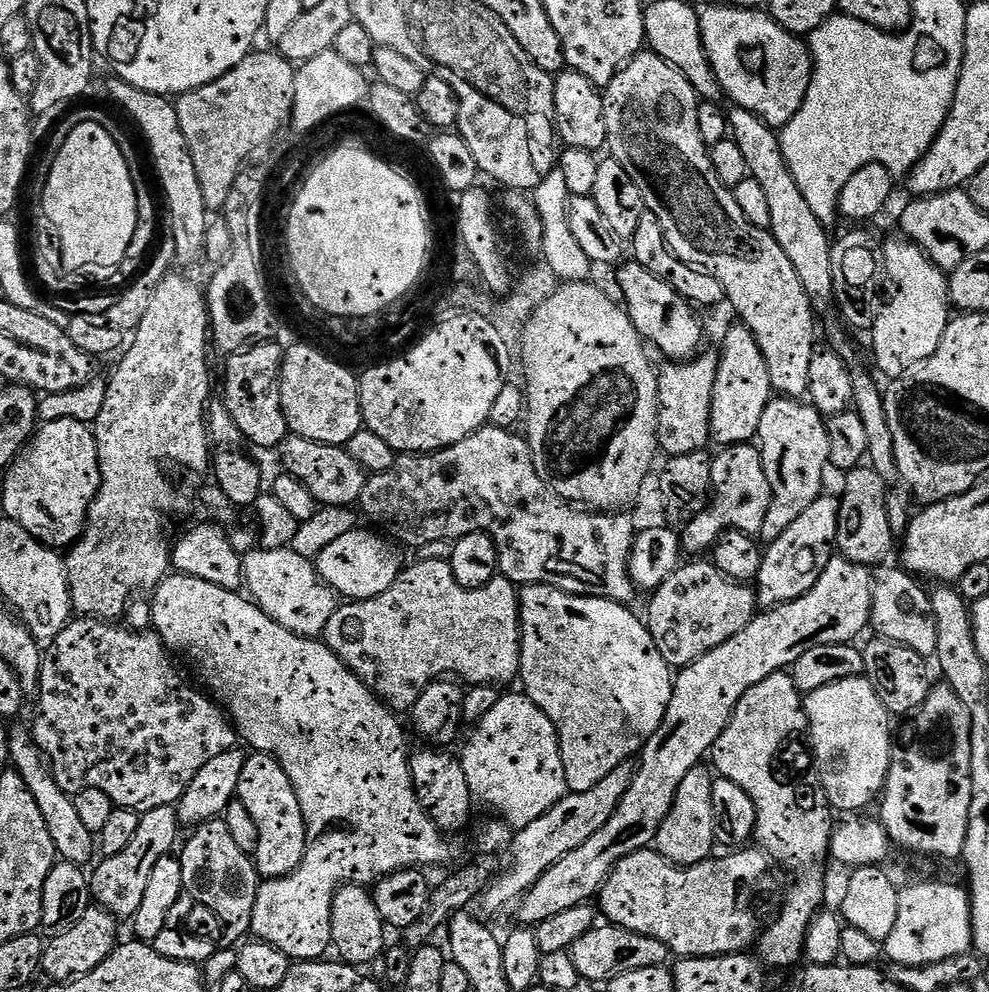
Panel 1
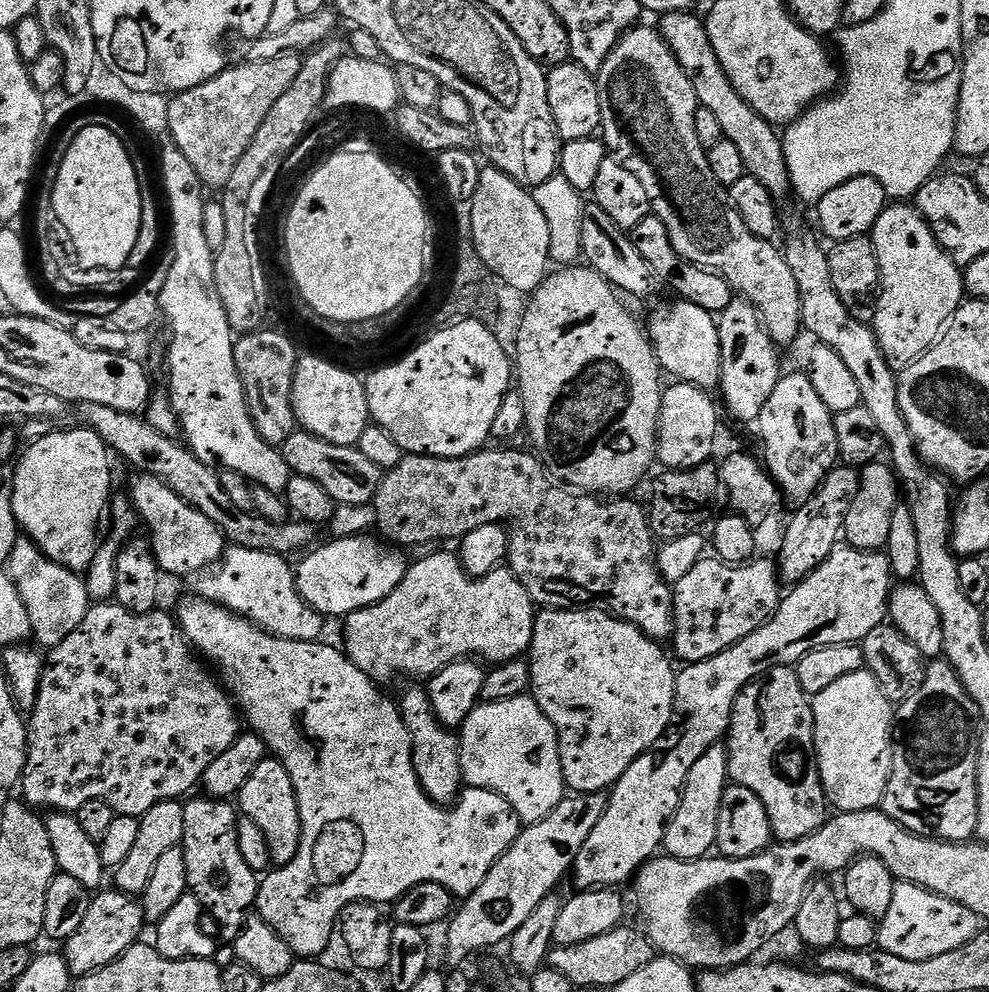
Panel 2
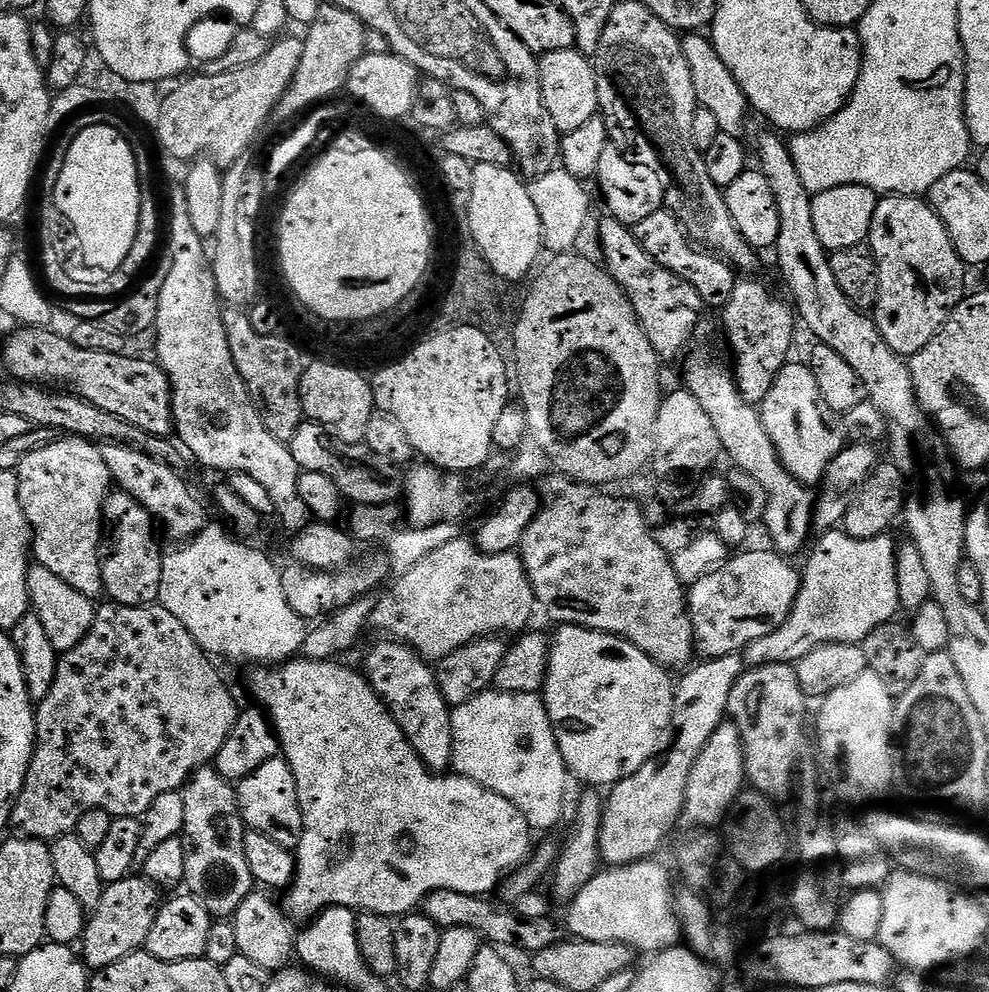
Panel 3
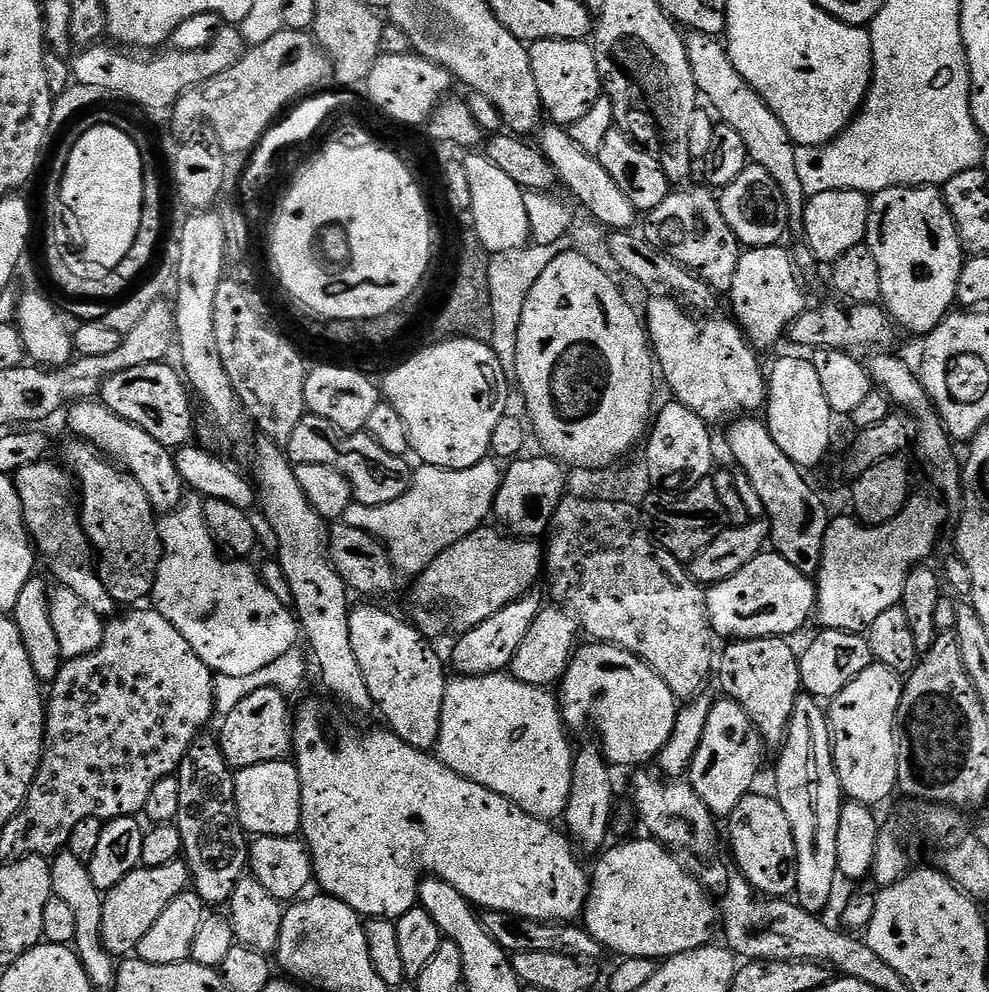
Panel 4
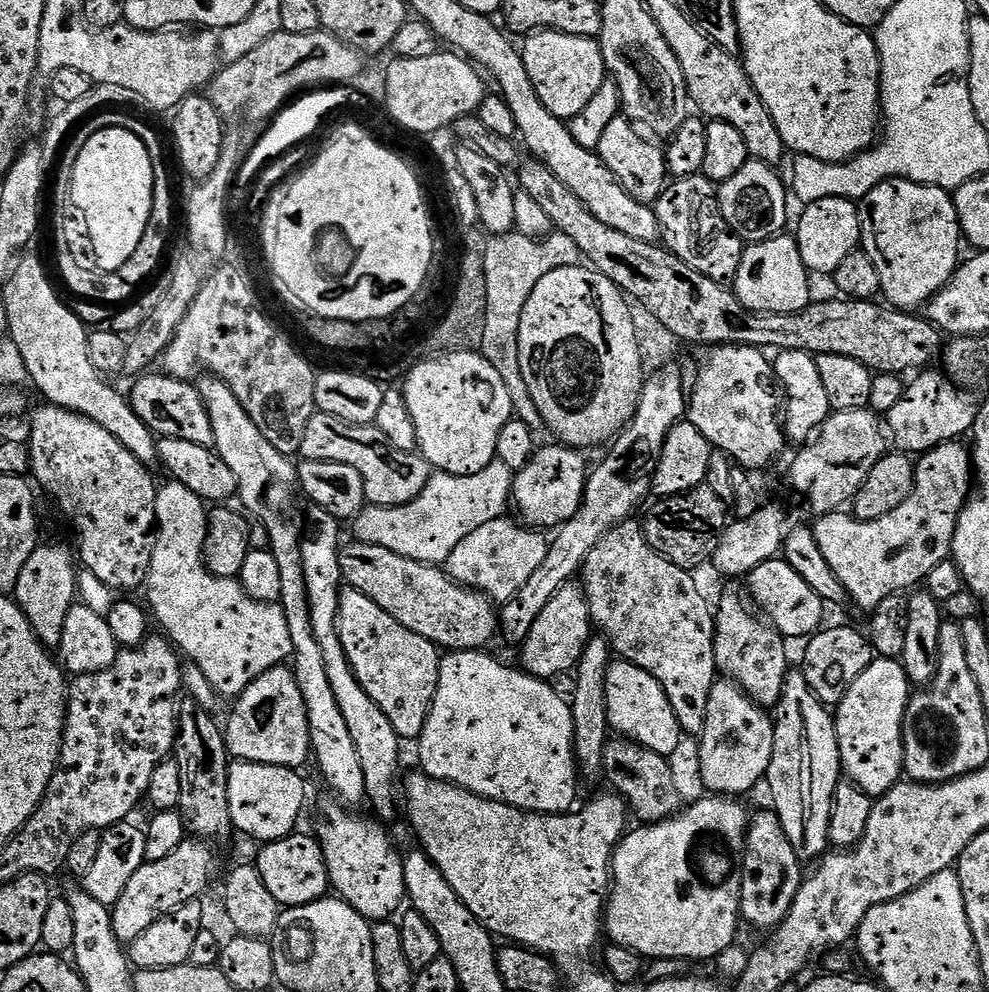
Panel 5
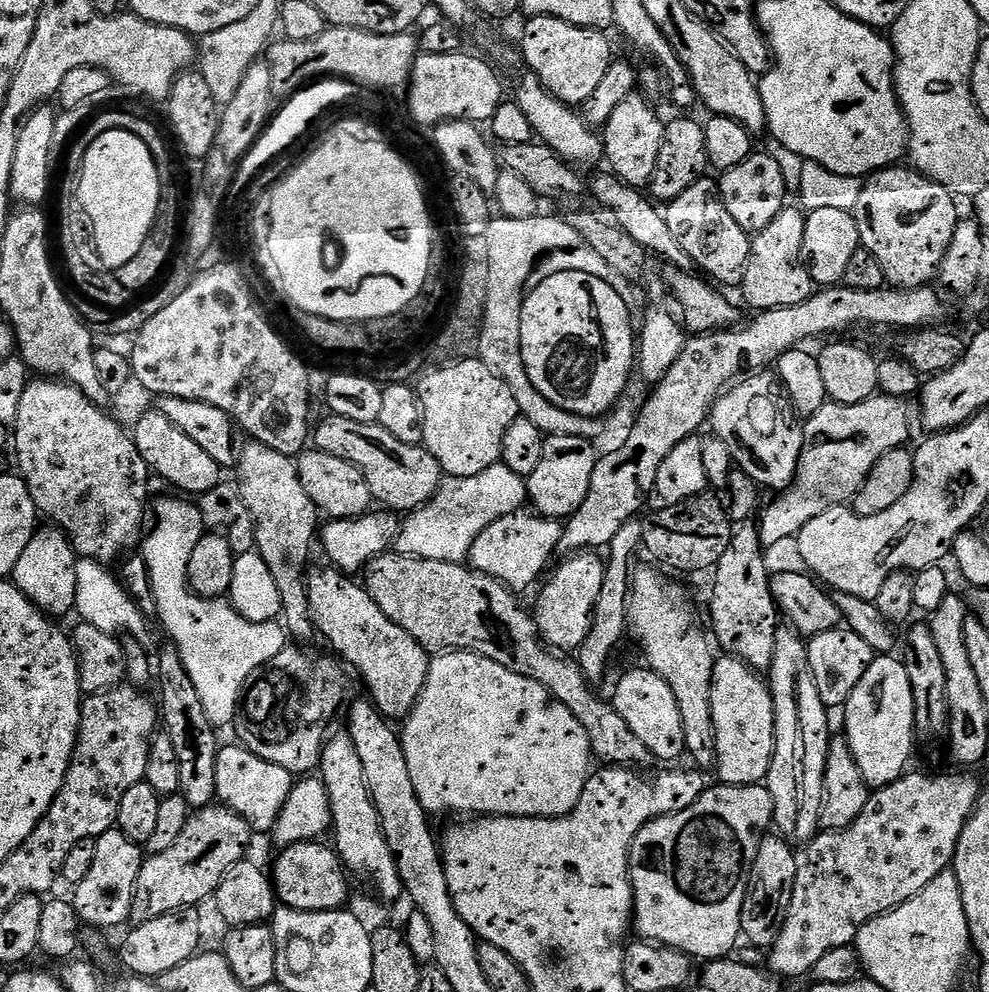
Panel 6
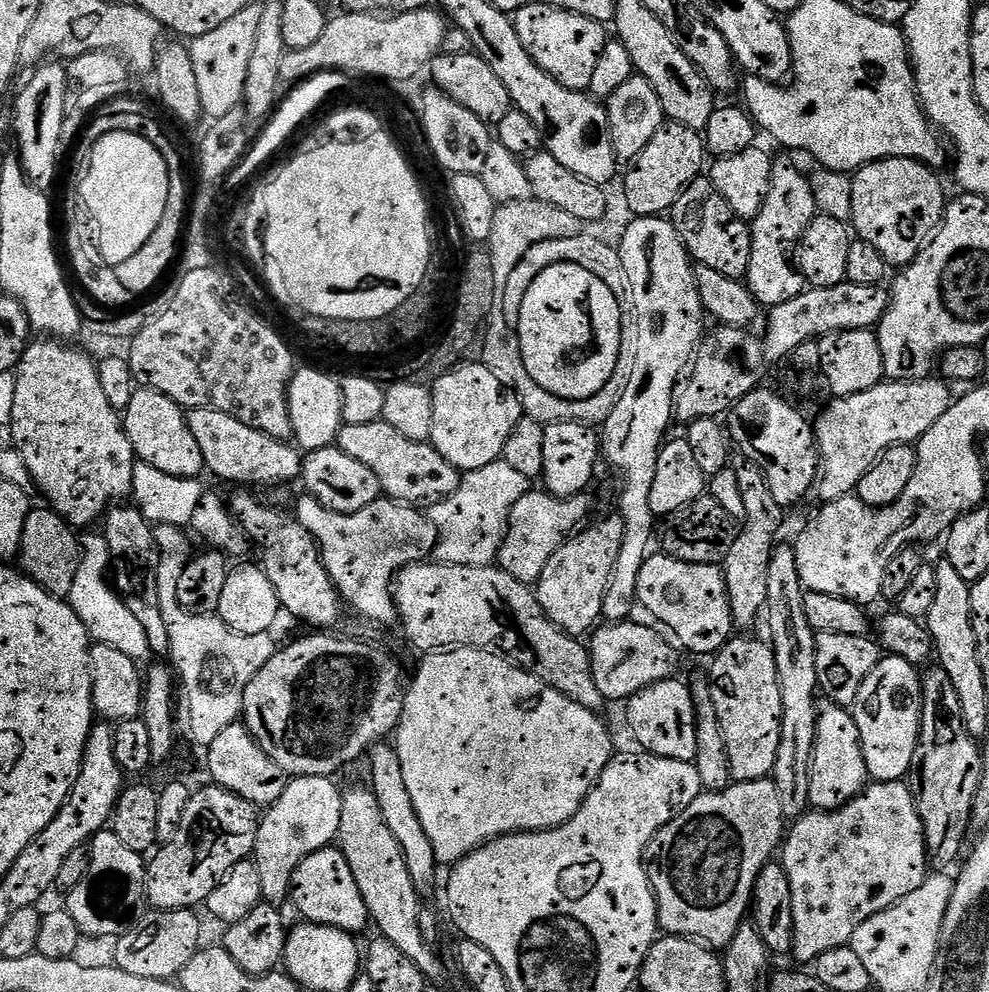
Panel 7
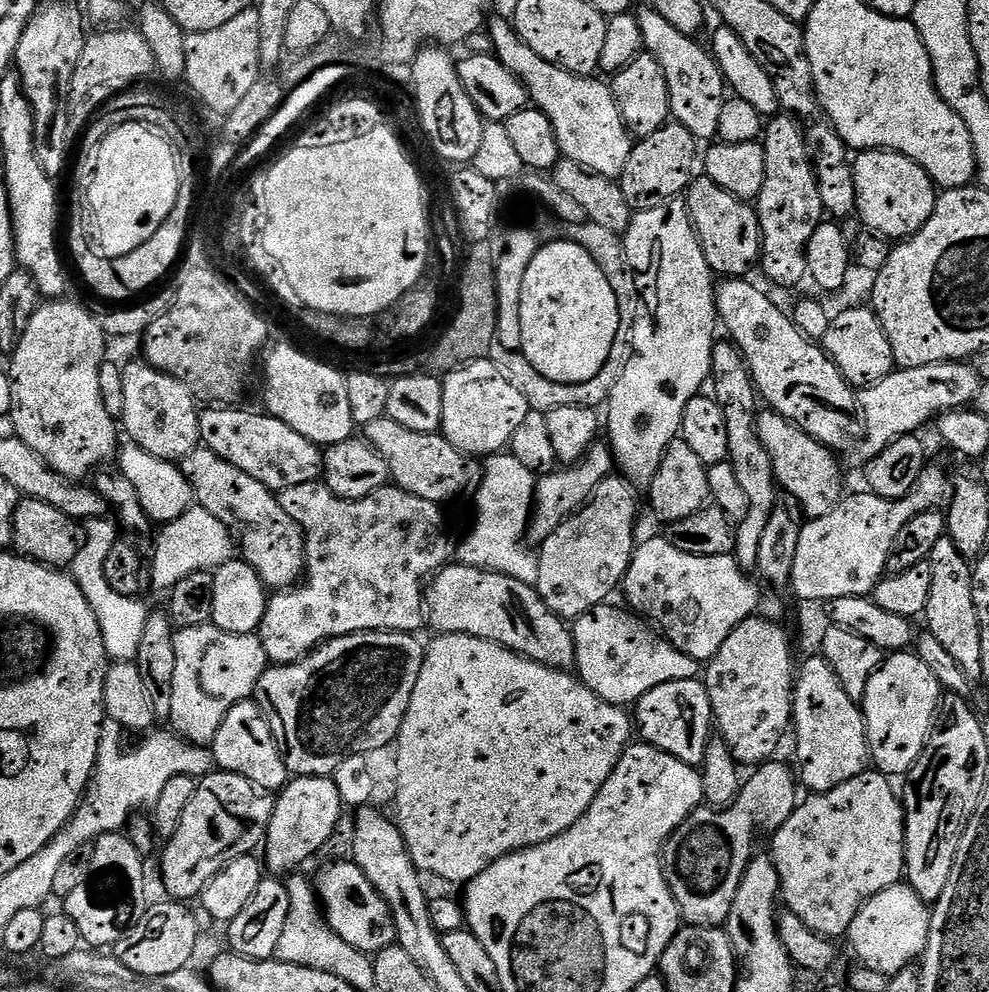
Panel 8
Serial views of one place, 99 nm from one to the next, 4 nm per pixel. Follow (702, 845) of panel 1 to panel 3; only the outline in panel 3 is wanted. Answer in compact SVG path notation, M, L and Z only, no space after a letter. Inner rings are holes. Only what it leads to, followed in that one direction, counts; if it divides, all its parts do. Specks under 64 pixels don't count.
M725 722L718 730L714 730L710 742L706 742L706 750L698 754L698 762L694 762L694 770L690 770L690 778L686 782L683 819L697 824L695 827L700 830L712 830L723 825L730 806L745 784L744 743L735 724Z

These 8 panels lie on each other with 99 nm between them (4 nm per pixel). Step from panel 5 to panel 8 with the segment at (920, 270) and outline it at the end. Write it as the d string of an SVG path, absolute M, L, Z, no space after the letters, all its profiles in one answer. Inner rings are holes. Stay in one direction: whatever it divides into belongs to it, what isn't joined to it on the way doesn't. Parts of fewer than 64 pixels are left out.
M869 148L853 159L852 173L856 191L855 215L860 216L863 227L871 233L892 242L900 242L920 232L934 214L938 189L932 183L930 174L926 174L918 162L897 152Z

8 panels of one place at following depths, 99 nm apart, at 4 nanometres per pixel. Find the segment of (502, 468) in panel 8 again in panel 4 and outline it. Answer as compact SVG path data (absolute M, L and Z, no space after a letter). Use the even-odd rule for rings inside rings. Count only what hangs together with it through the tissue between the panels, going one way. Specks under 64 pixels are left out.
M492 458L478 462L478 466L470 466L470 470L461 472L438 466L420 466L413 471L412 485L408 487L406 494L402 494L402 498L394 498L394 502L386 502L382 506L366 506L354 502L346 510L343 523L354 526L380 541L388 551L393 569L397 573L417 576L424 572L427 564L434 562L434 558L438 558L438 554L442 554L442 550L454 546L454 542L477 531L483 525L480 523L492 516L492 507L500 489L501 479L501 465Z

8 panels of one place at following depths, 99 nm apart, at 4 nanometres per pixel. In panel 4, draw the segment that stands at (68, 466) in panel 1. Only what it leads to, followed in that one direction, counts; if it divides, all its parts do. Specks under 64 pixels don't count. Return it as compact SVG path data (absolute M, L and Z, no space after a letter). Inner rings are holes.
M43 460L14 474L16 489L22 500L24 522L39 557L44 560L61 587L73 590L90 610L106 619L118 612L116 600L112 599L97 574L96 559L91 540L85 534L76 503L74 478L63 466Z

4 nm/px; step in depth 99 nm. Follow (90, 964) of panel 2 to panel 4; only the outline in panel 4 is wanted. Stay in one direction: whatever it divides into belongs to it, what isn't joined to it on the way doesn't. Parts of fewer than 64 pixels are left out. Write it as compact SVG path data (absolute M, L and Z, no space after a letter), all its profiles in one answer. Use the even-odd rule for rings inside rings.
M183 859L166 862L166 866L153 868L135 868L118 886L103 893L102 906L102 942L113 958L128 958L135 953L138 942L150 931L150 926L158 922L162 910L174 902L183 892L189 891L190 873L188 865Z

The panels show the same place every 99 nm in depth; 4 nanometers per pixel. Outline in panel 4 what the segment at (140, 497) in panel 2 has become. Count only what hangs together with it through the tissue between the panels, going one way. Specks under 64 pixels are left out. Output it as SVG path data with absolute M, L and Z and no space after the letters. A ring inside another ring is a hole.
M99 399L77 400L67 409L68 428L73 437L79 438L104 453L109 460L120 465L146 490L153 510L157 514L175 512L186 495L186 485L176 465L173 449L162 446L158 438L146 434L142 426L128 422ZM69 411L69 412L68 412Z

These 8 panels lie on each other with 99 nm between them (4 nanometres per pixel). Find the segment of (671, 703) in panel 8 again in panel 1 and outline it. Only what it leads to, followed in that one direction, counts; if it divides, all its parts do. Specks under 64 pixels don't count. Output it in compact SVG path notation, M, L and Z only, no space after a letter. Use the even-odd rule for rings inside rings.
M530 584L521 587L519 593L520 675L518 680L519 683L524 683L523 695L530 697L534 706L538 706L538 710L542 710L542 714L546 714L546 718L550 718L550 722L554 722L556 733L560 739L560 753L562 754L562 766L566 770L568 791L585 792L590 790L590 786L598 786L598 782L602 782L602 778L606 778L606 774L610 774L610 770L614 770L629 758L635 757L643 749L644 743L660 729L666 710L670 706L674 672L669 668L666 658L662 658L662 654L658 654L658 646L654 646L654 638L650 638L647 623L641 617L639 620L631 612L633 609L629 605L619 604L597 596L575 596L545 584Z

